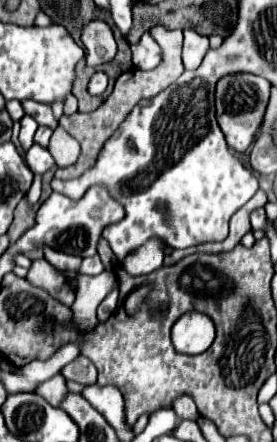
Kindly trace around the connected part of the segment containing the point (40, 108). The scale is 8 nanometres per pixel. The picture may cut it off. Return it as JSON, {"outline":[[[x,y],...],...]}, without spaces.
{"outline":[[[23,99],[21,105],[23,105],[23,111],[27,115],[31,115],[39,125],[47,125],[51,129],[55,129],[59,125],[47,103],[39,103],[39,101],[33,101],[33,99]]]}

